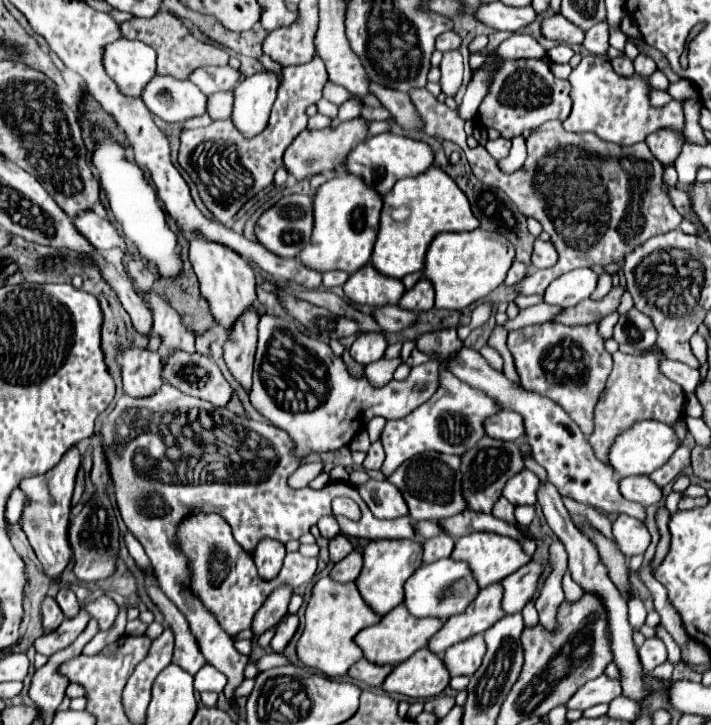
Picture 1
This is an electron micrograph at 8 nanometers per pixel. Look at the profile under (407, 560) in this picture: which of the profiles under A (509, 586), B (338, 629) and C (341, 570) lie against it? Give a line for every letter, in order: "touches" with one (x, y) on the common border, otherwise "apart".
A: apart
B: touches (365, 601)
C: touches (361, 567)

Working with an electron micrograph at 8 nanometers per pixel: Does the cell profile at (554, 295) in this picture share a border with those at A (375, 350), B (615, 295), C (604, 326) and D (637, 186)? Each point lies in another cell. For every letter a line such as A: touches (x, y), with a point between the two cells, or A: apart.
A: apart
B: touches (577, 303)
C: apart
D: touches (564, 274)

